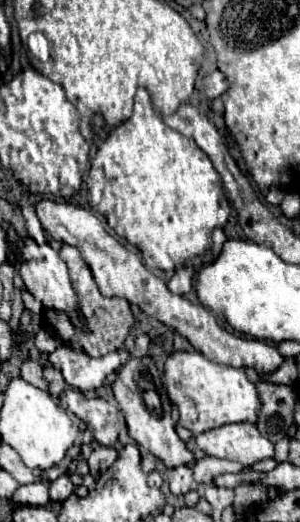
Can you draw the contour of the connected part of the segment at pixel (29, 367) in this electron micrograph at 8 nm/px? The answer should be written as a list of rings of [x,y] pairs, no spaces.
[[[32,359],[22,361],[22,365],[20,365],[20,377],[24,381],[28,381],[28,383],[32,383],[36,387],[42,387],[44,391],[48,391],[48,383],[44,381],[42,371],[38,371],[38,363],[36,361],[32,361]]]

